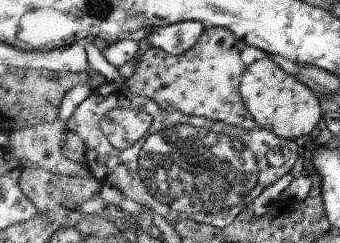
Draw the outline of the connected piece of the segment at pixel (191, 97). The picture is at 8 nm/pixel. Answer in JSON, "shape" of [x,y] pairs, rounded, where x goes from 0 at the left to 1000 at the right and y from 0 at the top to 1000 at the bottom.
{"shape":[[[650,111],[606,115],[585,165],[547,218],[529,226],[506,226],[441,189],[406,247],[391,309],[368,329],[371,350],[397,387],[447,403],[479,457],[515,449],[553,473],[609,481],[624,498],[738,535],[756,510],[715,428],[703,362],[706,321],[726,280],[703,235],[712,189],[685,132]]]}

